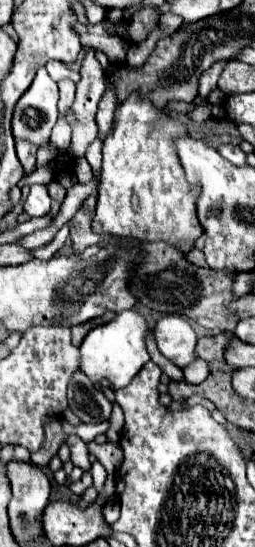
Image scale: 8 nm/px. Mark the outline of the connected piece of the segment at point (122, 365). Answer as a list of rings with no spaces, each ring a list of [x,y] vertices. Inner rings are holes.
[[[130,308],[130,310],[118,312],[116,318],[110,320],[108,324],[102,324],[100,328],[90,330],[90,334],[80,344],[80,354],[82,354],[80,370],[86,372],[86,376],[94,384],[108,380],[114,390],[128,386],[130,380],[140,372],[140,368],[146,362],[150,362],[150,354],[146,350],[148,332],[150,332],[150,326],[138,310]]]

